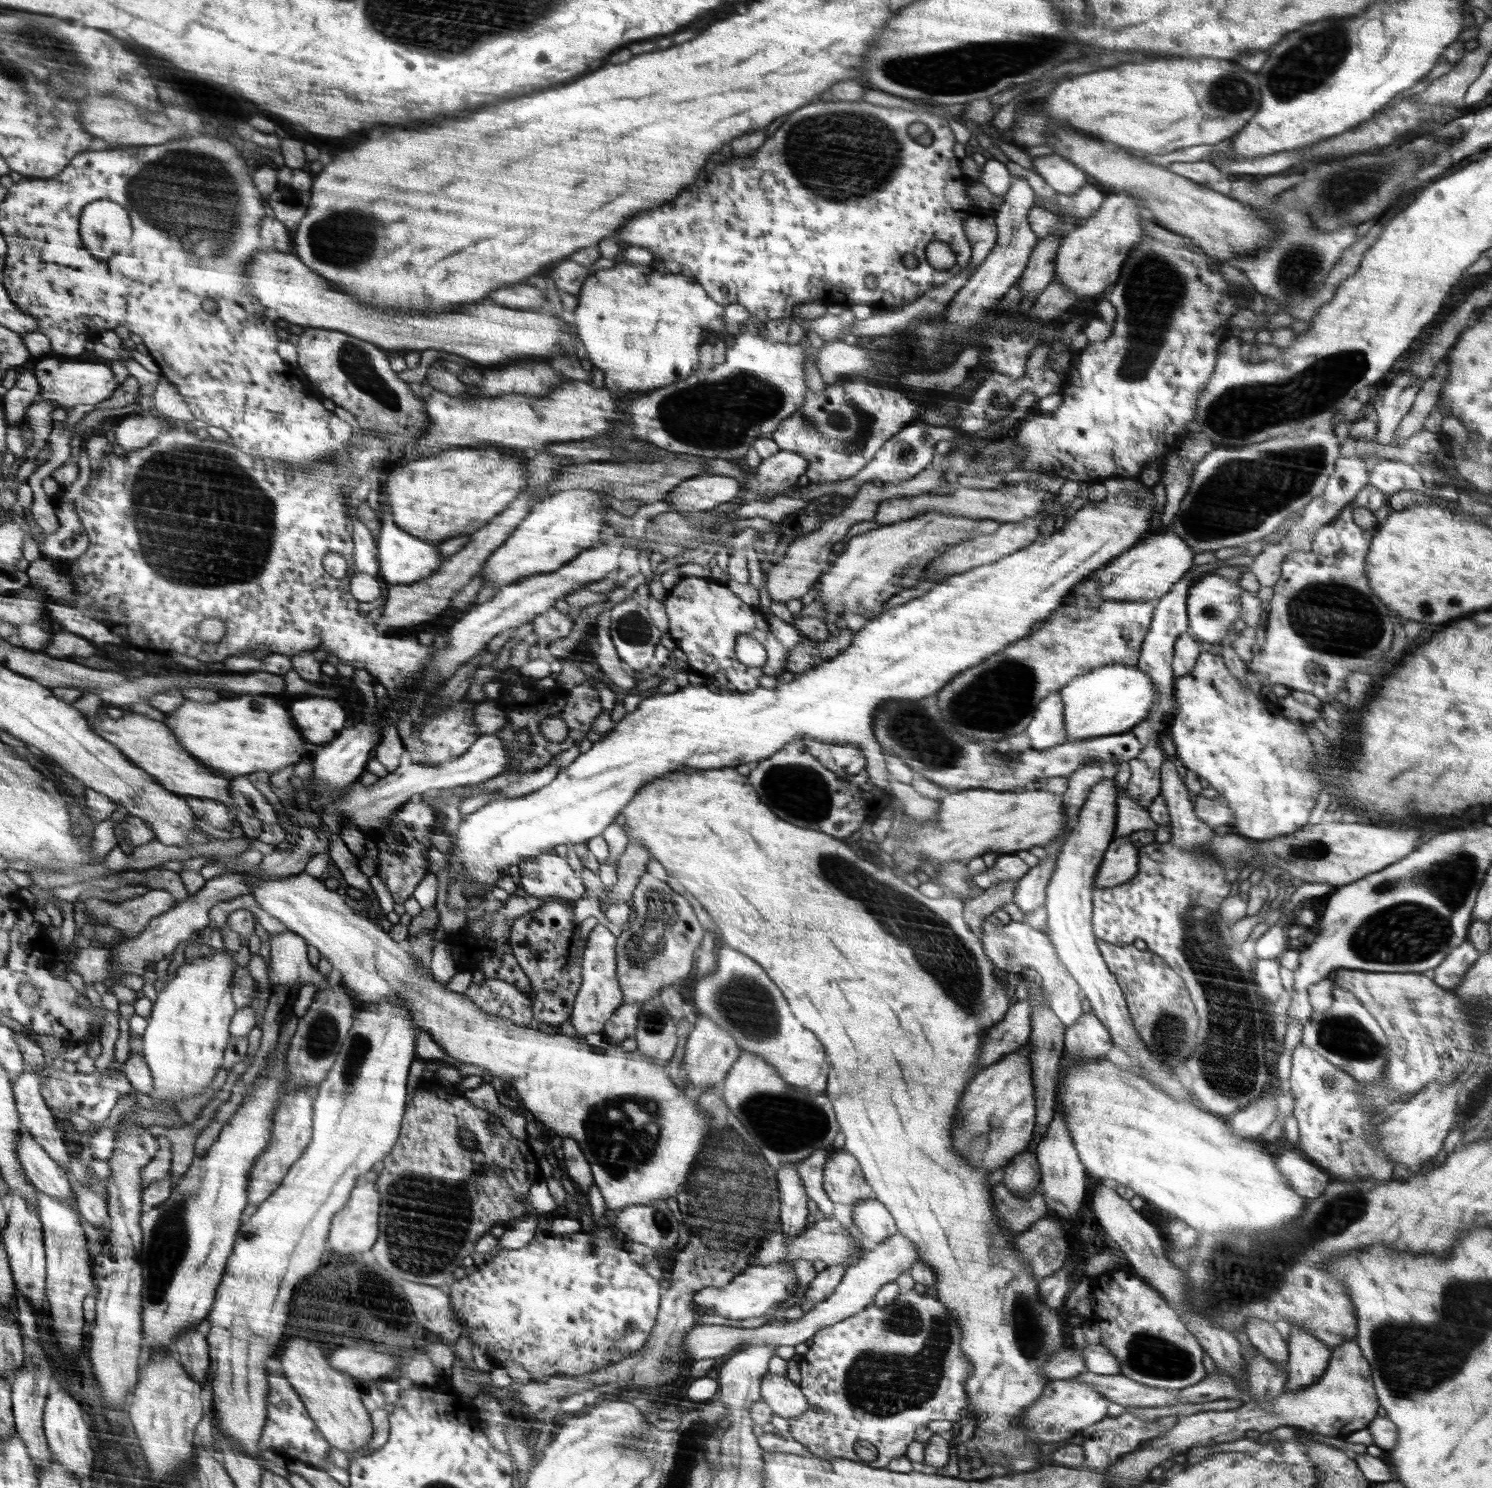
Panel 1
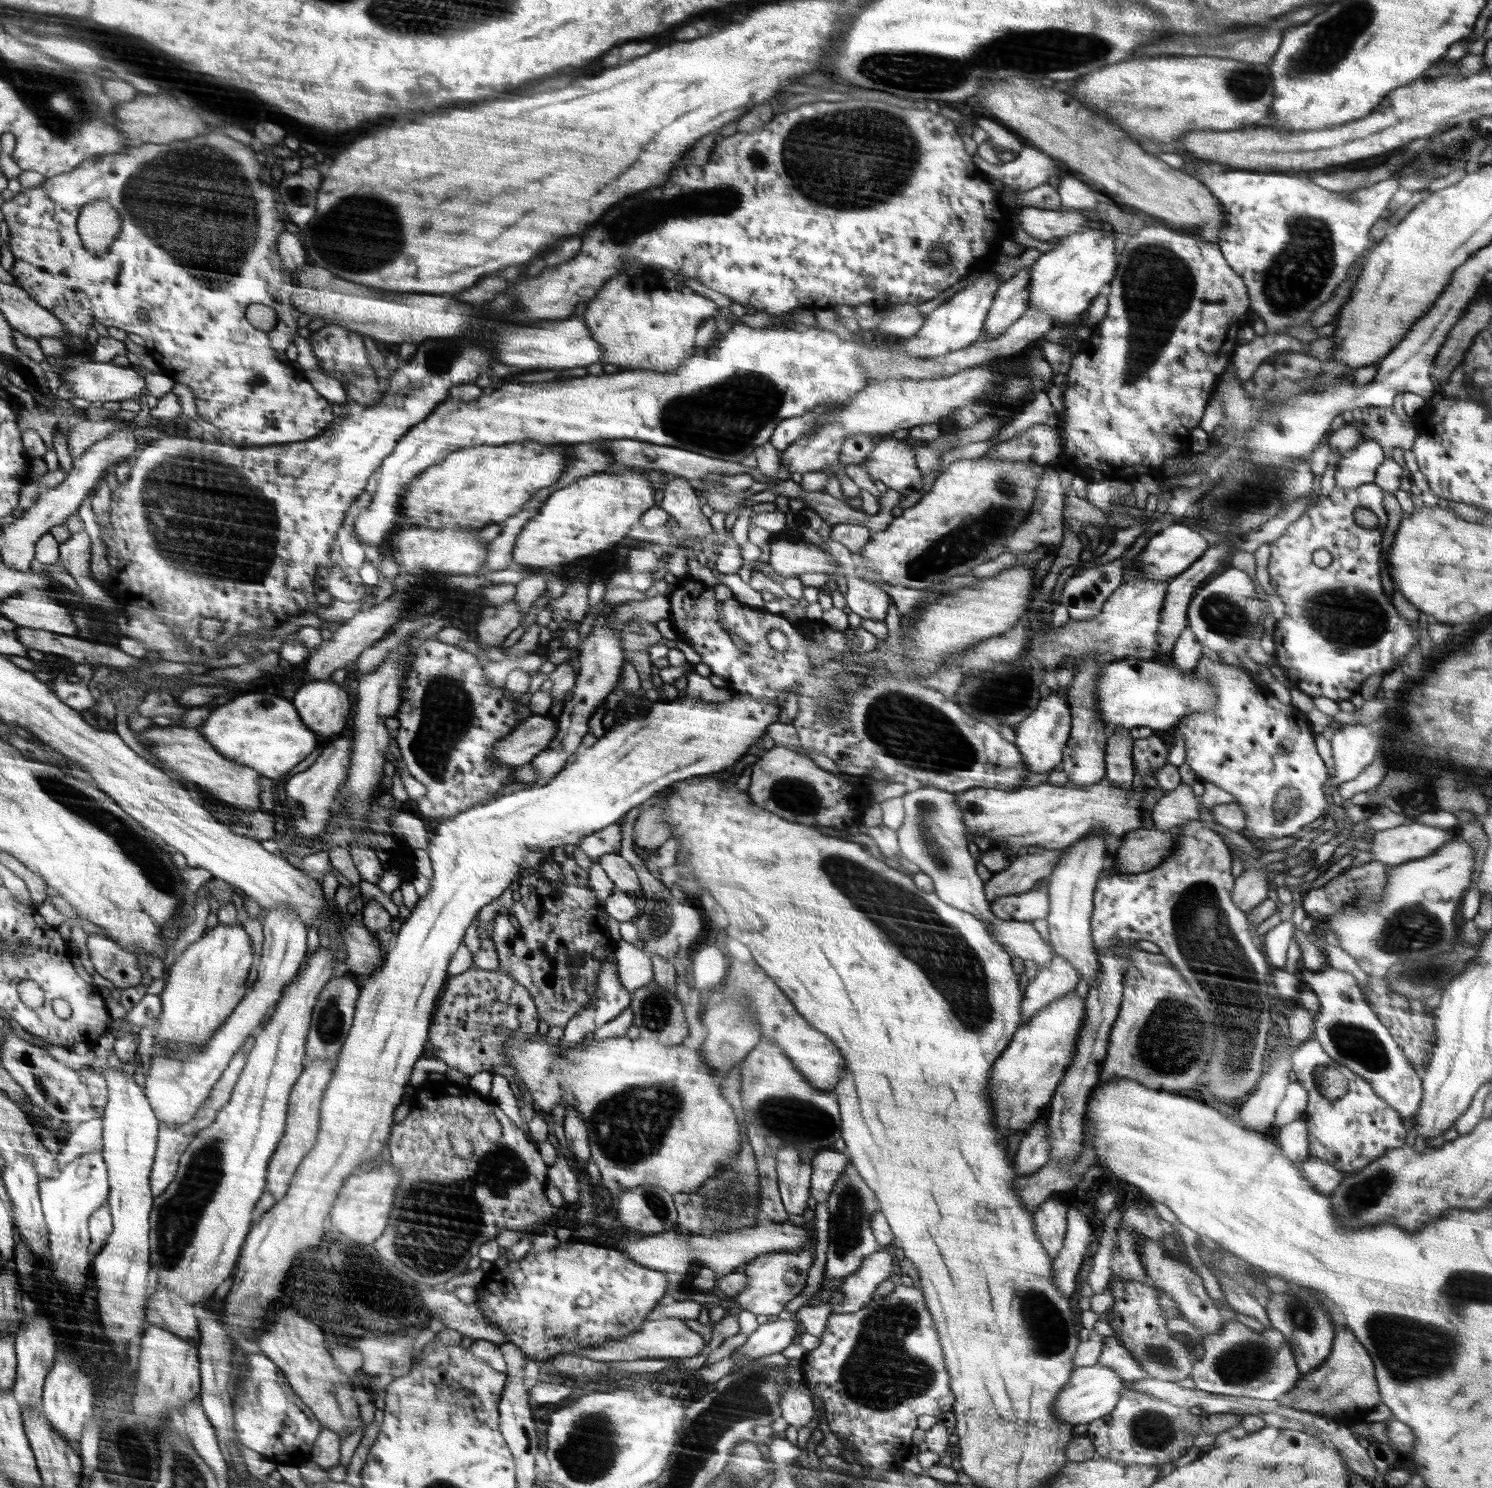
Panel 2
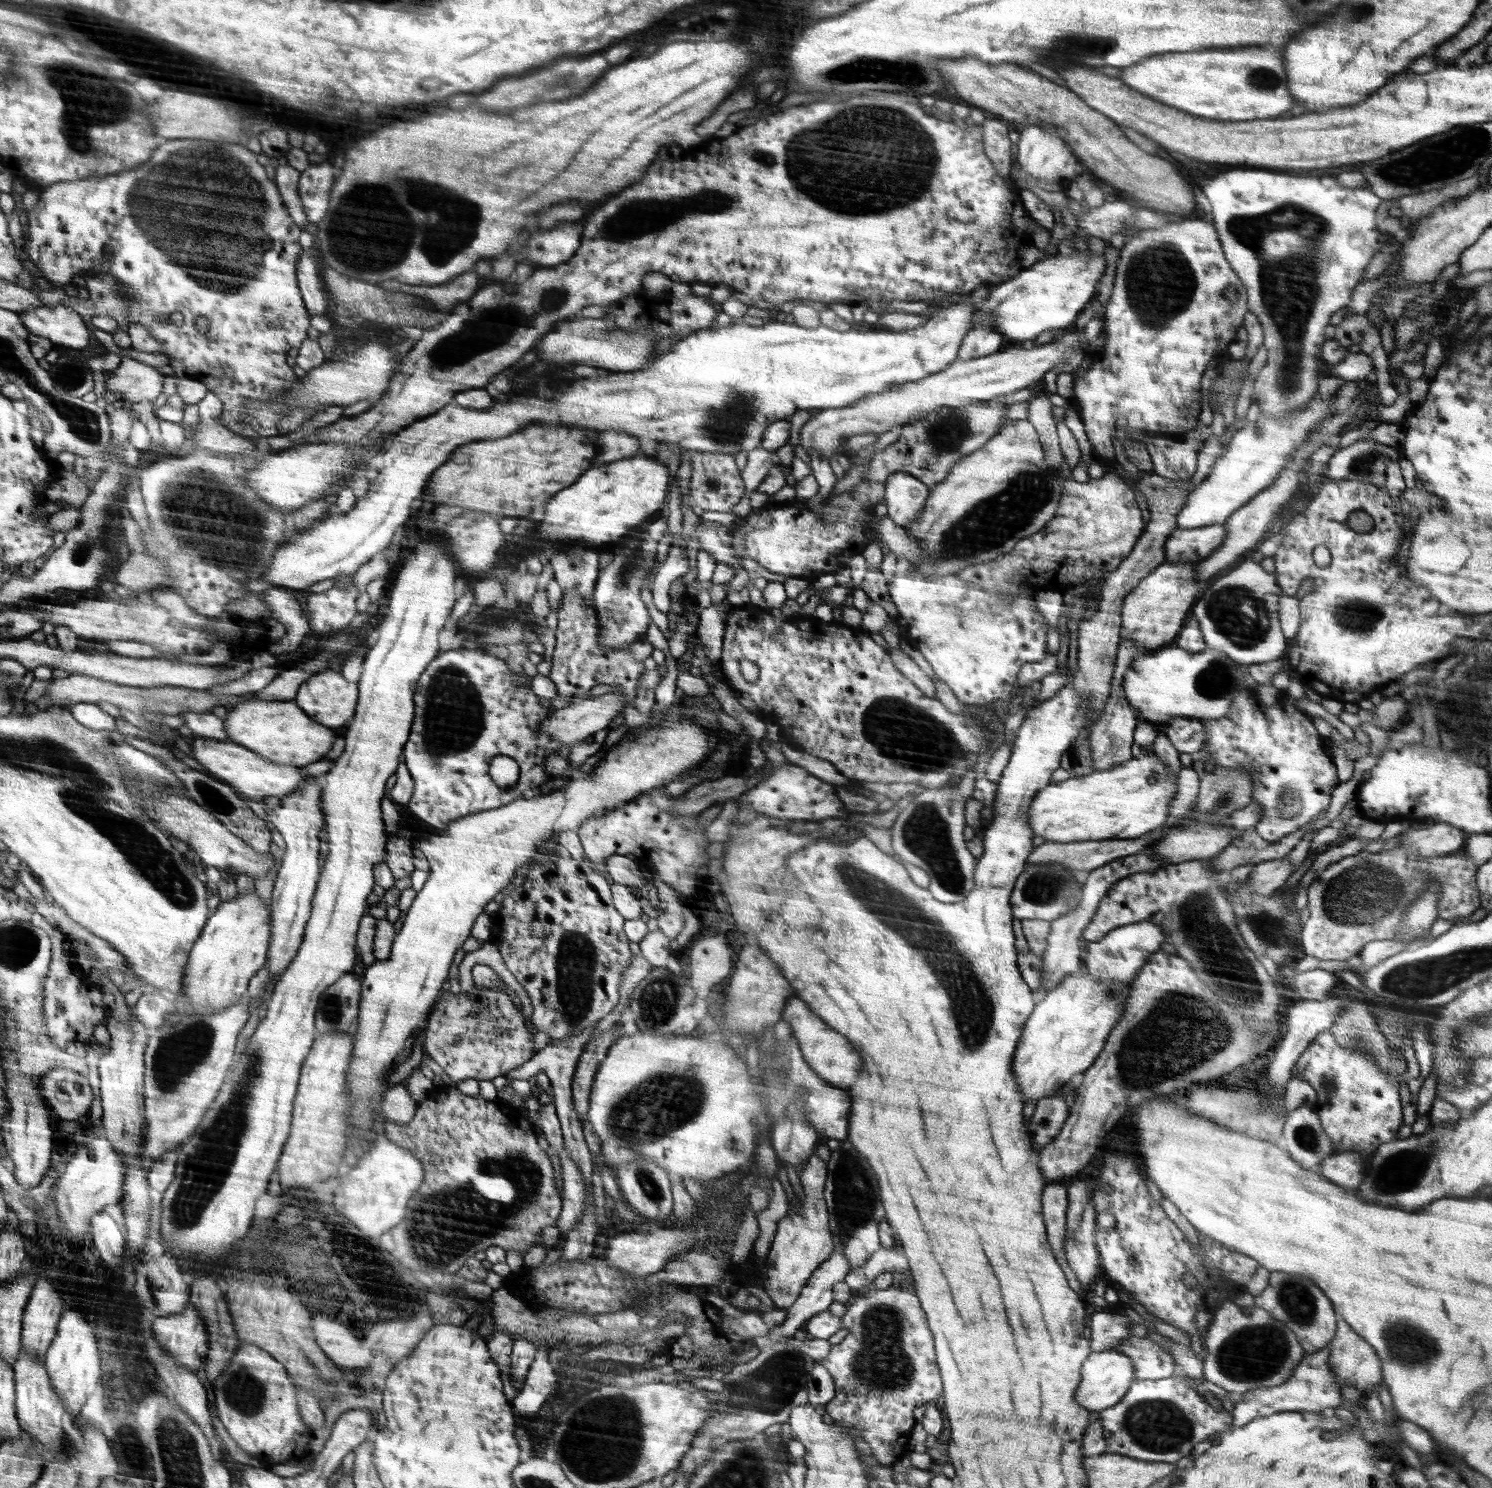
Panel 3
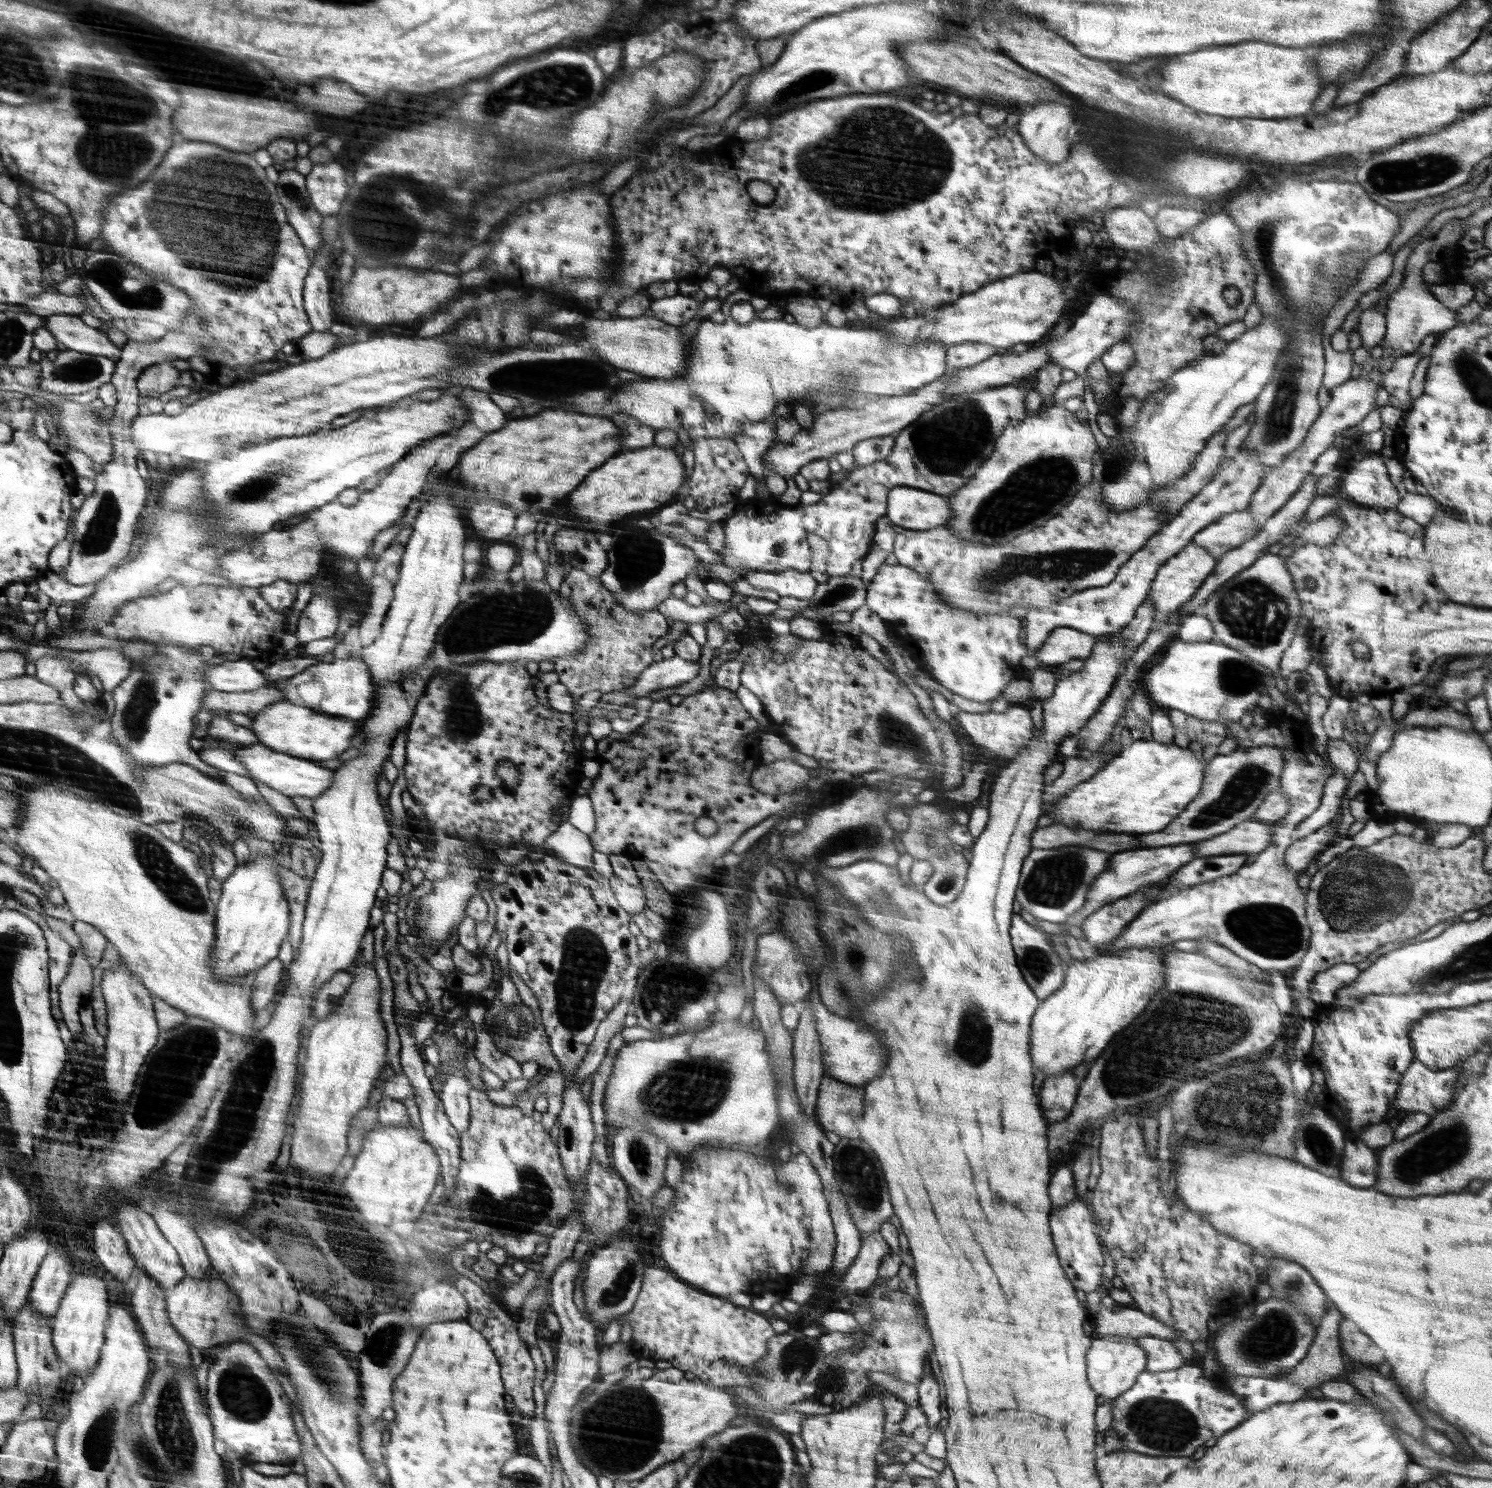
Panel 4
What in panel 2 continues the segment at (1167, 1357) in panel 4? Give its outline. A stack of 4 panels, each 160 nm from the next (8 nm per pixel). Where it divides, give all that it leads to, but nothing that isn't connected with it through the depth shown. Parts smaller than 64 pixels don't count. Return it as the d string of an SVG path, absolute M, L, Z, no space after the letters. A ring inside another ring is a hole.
M1107 1336L1104 1339L1104 1346L1097 1363L1102 1367L1114 1369L1114 1372L1118 1373L1118 1377L1124 1381L1134 1382L1150 1378L1130 1351L1126 1350L1116 1337Z

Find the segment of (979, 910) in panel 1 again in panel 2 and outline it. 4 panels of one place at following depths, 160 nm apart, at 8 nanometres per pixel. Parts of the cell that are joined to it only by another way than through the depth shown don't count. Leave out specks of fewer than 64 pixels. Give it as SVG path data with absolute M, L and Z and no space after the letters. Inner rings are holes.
M1044 849L1041 854L1016 856L1011 866L992 874L984 883L985 900L990 903L998 898L1030 891L1037 880L1051 874L1064 849Z

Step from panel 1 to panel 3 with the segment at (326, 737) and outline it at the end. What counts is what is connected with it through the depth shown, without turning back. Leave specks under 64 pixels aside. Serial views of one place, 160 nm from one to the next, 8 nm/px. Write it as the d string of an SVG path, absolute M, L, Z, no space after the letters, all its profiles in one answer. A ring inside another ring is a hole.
M326 669L303 682L295 698L318 724L338 729L338 724L344 726L354 714L359 694L356 683L346 682L338 672Z

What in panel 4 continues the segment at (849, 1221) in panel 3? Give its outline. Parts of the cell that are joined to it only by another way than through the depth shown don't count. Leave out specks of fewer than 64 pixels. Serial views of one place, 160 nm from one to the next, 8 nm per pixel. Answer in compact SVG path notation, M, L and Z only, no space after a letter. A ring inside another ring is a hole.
M841 1138L835 1145L833 1152L833 1165L836 1170L834 1180L839 1185L843 1200L849 1208L851 1219L861 1234L879 1232L881 1224L888 1221L892 1214L892 1204L888 1196L888 1186L884 1182L882 1166L878 1157L862 1139Z

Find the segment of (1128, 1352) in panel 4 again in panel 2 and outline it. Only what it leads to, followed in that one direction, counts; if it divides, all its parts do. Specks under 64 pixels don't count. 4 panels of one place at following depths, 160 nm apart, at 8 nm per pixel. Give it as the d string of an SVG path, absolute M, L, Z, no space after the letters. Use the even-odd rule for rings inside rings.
M1093 1364L1090 1367L1074 1369L1070 1376L1070 1382L1058 1396L1057 1403L1054 1404L1053 1415L1061 1422L1074 1424L1080 1429L1084 1429L1093 1420L1109 1415L1117 1407L1124 1391L1124 1380L1118 1377L1114 1369L1102 1367L1101 1364Z

